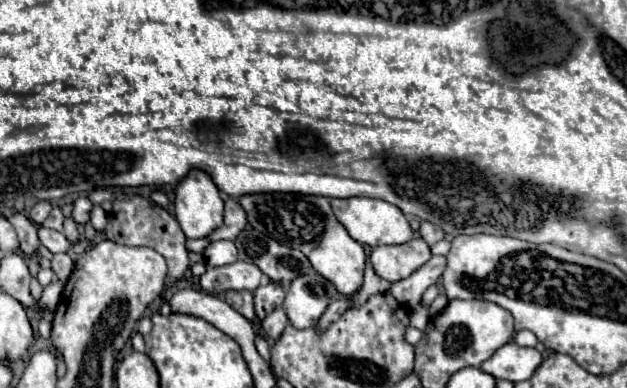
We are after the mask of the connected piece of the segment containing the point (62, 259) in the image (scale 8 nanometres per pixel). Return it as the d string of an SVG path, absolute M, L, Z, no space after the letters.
M66 253L54 255L54 259L52 259L52 271L58 275L58 279L60 279L62 283L68 281L72 269L74 269L74 263L72 263L72 259L70 259Z

